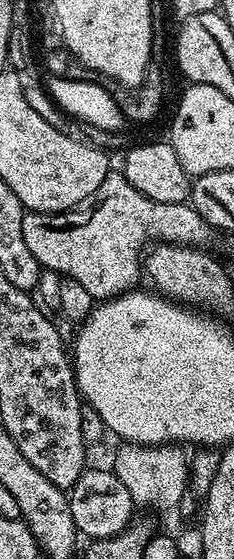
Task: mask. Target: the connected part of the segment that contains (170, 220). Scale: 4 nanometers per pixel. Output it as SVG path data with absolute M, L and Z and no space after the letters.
M111 172L104 176L104 184L96 188L94 197L88 204L75 206L73 210L63 210L60 214L41 214L35 210L23 213L24 244L28 244L28 252L36 256L39 267L55 270L62 278L74 278L96 300L109 300L128 294L139 285L138 277L144 274L144 254L142 249L149 242L153 244L169 244L171 246L209 247L209 242L216 237L214 227L210 226L186 202L176 204L160 204L156 200L148 200L121 172Z

